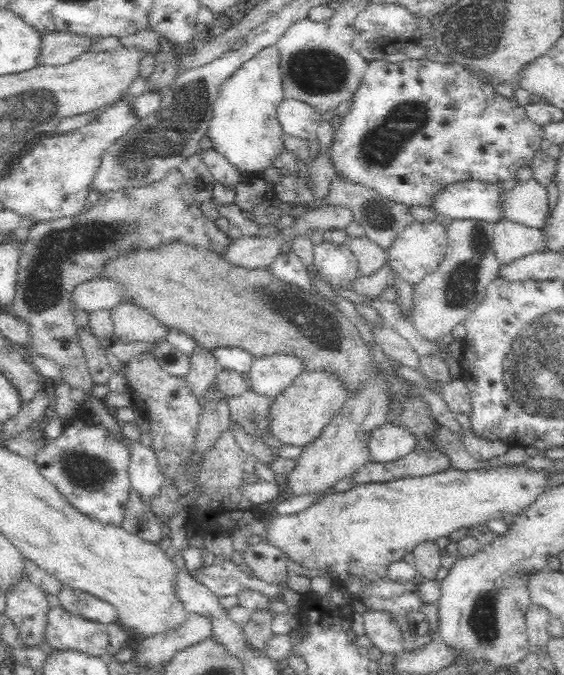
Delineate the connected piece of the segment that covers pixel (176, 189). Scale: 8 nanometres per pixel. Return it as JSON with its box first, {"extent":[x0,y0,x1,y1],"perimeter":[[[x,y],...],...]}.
{"extent":[11,174,235,392],"perimeter":[[[172,174],[172,178],[166,176],[158,182],[151,182],[150,185],[102,192],[90,208],[79,210],[73,215],[39,220],[32,228],[26,230],[25,234],[28,242],[24,244],[19,256],[18,286],[11,311],[15,319],[25,326],[27,343],[23,347],[34,352],[36,356],[56,364],[61,376],[59,381],[68,383],[71,388],[82,388],[86,392],[90,392],[90,387],[94,390],[94,383],[90,379],[90,366],[88,358],[84,356],[80,332],[74,323],[76,312],[66,300],[68,291],[76,283],[98,277],[98,270],[102,268],[104,259],[120,251],[127,251],[130,247],[151,247],[170,239],[186,239],[188,242],[224,252],[235,241],[228,236],[228,232],[218,228],[214,218],[202,213],[200,203],[194,201],[180,174]]]}

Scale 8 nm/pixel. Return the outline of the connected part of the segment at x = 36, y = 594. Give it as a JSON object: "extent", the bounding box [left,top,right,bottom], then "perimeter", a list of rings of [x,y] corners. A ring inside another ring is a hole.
{"extent":[5,576,51,648],"perimeter":[[[24,576],[24,582],[18,582],[16,586],[12,586],[8,590],[5,614],[12,620],[15,626],[15,644],[18,647],[40,648],[44,642],[47,642],[45,634],[48,614],[51,608],[46,601],[46,595],[36,585],[32,584],[26,576]]]}

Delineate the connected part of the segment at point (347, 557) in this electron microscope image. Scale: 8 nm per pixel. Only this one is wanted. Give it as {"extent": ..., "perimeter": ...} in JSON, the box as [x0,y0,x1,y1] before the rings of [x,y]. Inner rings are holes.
{"extent":[265,466,548,580],"perimeter":[[[504,466],[491,470],[476,468],[470,472],[452,468],[429,476],[355,484],[350,491],[324,496],[320,502],[298,514],[274,516],[265,528],[268,532],[266,540],[279,546],[289,561],[304,559],[308,561],[308,568],[334,571],[340,580],[350,578],[350,574],[363,574],[365,580],[373,579],[378,575],[386,575],[386,567],[390,563],[402,560],[405,553],[413,553],[414,548],[424,540],[448,537],[460,528],[476,528],[490,519],[520,514],[542,494],[540,486],[546,482],[546,476],[548,472],[531,473],[522,466]]]}

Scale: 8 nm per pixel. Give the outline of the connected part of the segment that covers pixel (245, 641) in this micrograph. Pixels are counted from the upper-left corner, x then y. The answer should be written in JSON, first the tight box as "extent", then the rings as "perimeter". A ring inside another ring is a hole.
{"extent":[240,612,275,656],"perimeter":[[[254,612],[250,615],[250,620],[240,626],[241,644],[253,656],[267,656],[268,643],[275,636],[271,628],[273,618],[273,612]]]}

